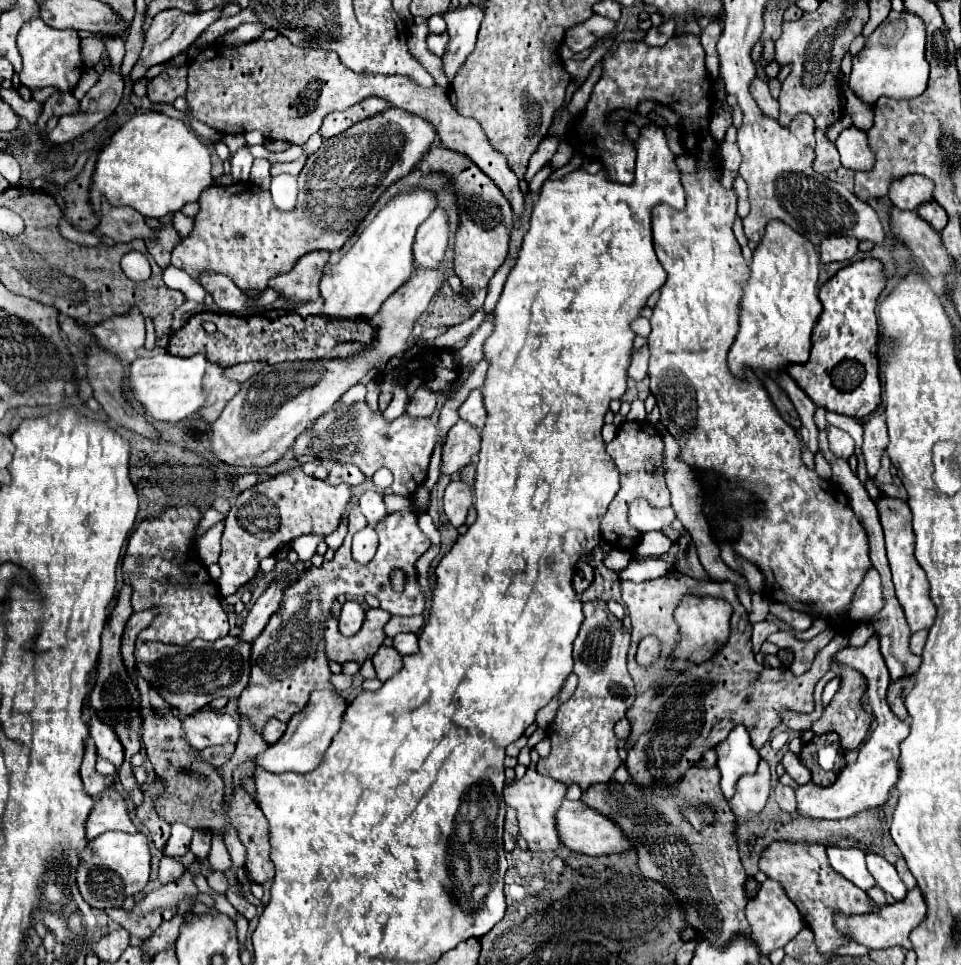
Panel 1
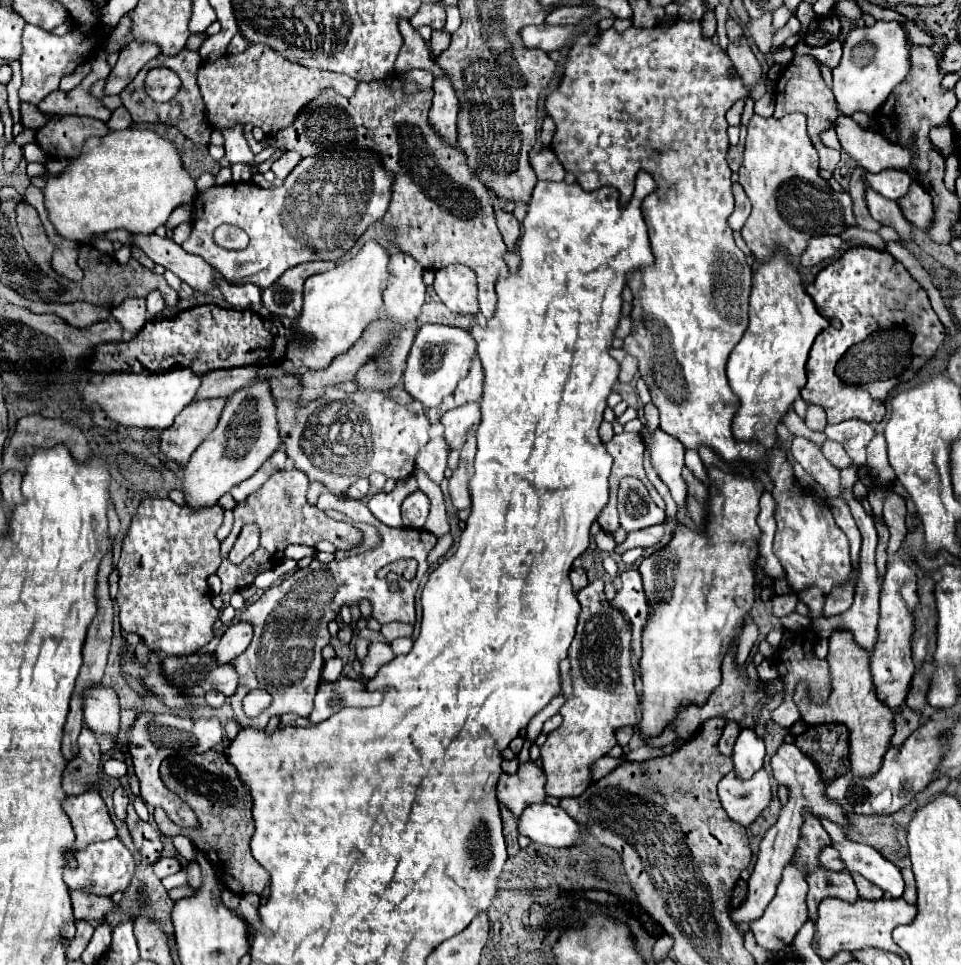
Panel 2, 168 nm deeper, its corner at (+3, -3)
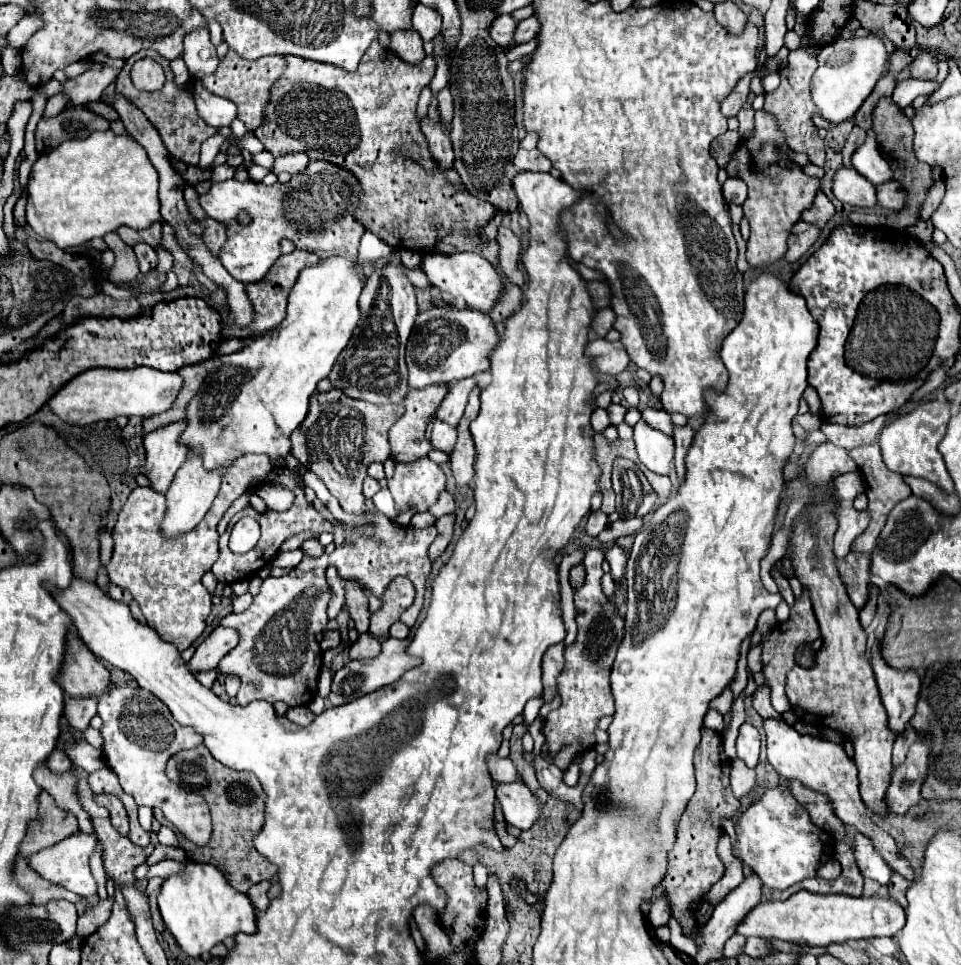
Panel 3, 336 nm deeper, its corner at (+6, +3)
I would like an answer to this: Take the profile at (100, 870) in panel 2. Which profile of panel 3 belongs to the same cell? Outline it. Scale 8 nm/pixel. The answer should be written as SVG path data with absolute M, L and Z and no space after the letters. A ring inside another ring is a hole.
M74 833L70 835L68 839L60 841L58 845L54 847L48 847L48 849L42 849L34 855L28 857L28 865L46 881L50 881L52 885L60 885L80 897L88 897L88 895L94 895L96 893L96 881L90 873L90 855L96 847L96 837L92 835L84 835L84 833Z

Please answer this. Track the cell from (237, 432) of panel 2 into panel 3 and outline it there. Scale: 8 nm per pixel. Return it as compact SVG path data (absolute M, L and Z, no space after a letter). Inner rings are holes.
M190 453L190 457L178 469L178 473L176 473L168 493L166 493L166 515L164 515L164 521L160 525L160 531L166 537L176 537L176 535L188 533L188 531L192 531L204 519L204 515L210 509L214 497L218 495L224 469L226 467L222 467L218 471L206 471L202 467L202 459L198 459L196 453Z

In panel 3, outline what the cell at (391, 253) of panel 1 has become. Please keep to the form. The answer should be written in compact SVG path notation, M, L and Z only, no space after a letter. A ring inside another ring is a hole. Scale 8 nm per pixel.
M342 257L326 259L316 267L304 269L290 289L286 319L276 329L248 343L240 351L222 355L220 365L210 369L210 377L206 377L206 385L202 385L202 393L186 407L186 429L182 431L182 445L190 445L192 451L198 451L204 467L210 471L224 467L246 453L264 453L274 463L284 465L282 461L292 449L290 433L306 419L308 401L316 389L316 383L330 373L340 351L348 345L352 329L358 325L360 291L362 281L356 265Z

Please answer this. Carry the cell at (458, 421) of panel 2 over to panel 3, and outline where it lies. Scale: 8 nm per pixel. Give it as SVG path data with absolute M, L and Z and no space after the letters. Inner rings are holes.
M434 421L434 427L432 427L432 447L450 455L452 449L454 449L454 441L456 441L456 427L444 423L444 421Z

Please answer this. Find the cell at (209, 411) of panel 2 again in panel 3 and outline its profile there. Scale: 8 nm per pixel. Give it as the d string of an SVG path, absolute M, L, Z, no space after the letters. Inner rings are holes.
M176 421L144 435L146 477L156 493L164 495L168 491L176 471L190 453L188 447L178 443L178 437L184 431L184 427L186 427L184 421Z

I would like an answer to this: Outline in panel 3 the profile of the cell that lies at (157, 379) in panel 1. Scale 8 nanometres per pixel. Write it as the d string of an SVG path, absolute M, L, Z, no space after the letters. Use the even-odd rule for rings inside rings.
M150 367L134 369L88 369L80 373L74 381L66 383L62 391L50 397L48 407L70 425L90 425L102 419L114 419L118 415L126 417L150 417L170 409L174 397L182 387L182 377L176 373L164 373Z

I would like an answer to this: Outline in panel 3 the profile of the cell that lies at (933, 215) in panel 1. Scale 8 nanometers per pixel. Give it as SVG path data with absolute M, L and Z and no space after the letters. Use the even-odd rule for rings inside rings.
M886 181L886 183L878 185L876 197L878 197L878 205L882 205L890 211L898 211L906 203L906 191L902 189L902 185L898 181Z

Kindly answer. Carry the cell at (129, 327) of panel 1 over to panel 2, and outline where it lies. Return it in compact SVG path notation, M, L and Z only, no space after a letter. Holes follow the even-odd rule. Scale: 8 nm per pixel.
M125 299L119 307L113 309L113 317L123 327L123 333L127 339L137 335L137 331L143 329L147 323L147 311L145 311L145 299Z

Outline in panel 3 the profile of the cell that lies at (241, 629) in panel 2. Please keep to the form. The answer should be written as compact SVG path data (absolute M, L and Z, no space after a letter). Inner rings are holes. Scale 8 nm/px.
M216 627L198 647L196 653L192 655L192 659L188 661L188 667L192 671L210 671L216 669L220 659L234 649L238 643L238 633L230 627Z

